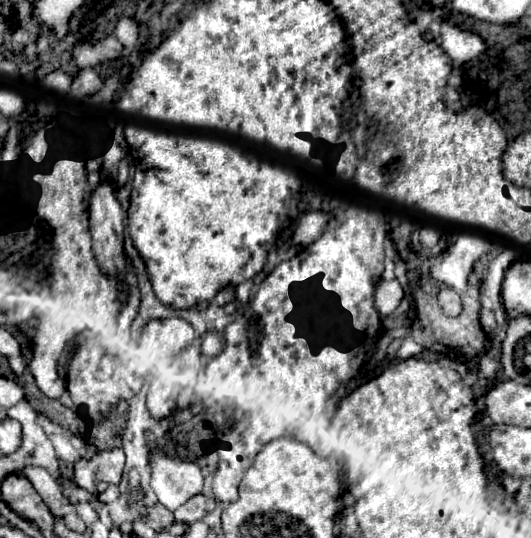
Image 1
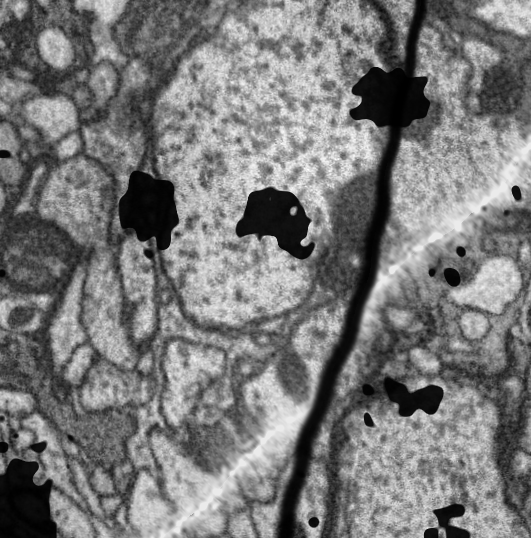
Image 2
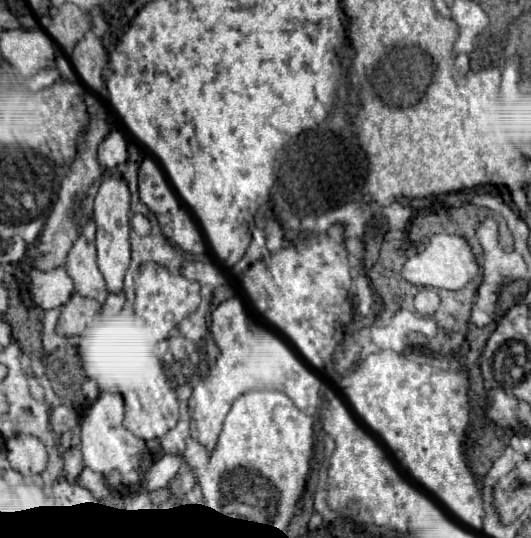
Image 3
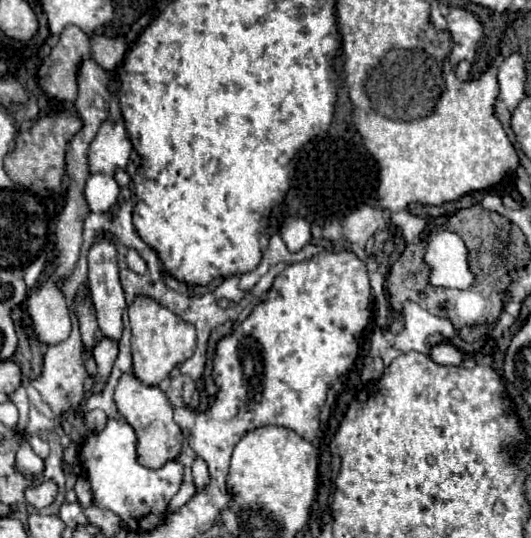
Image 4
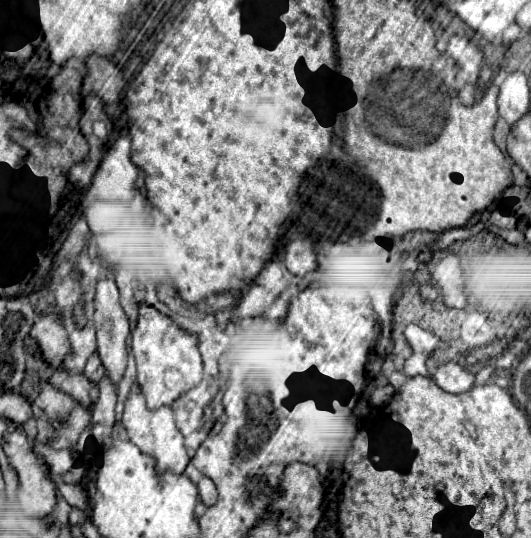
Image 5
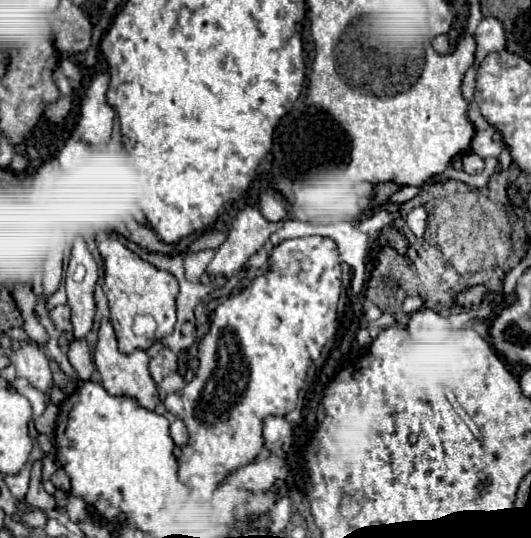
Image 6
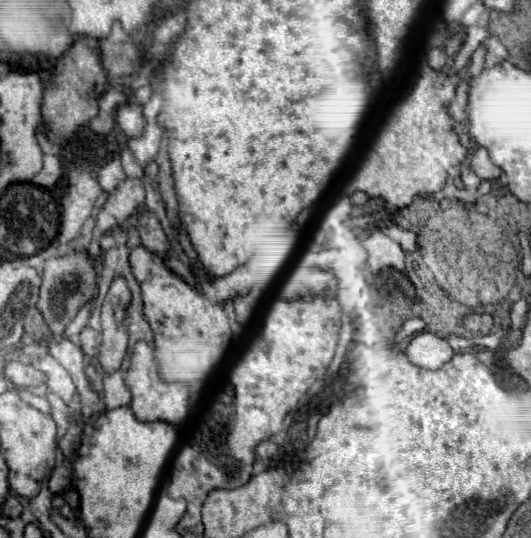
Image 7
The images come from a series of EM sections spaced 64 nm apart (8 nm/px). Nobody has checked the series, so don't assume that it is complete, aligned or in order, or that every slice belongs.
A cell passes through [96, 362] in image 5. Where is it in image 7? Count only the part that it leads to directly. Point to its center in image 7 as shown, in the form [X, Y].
[91, 338]

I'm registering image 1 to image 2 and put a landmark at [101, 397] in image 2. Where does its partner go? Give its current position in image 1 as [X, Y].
[91, 386]

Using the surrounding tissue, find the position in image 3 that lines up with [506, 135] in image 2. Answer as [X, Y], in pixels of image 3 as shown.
[489, 93]

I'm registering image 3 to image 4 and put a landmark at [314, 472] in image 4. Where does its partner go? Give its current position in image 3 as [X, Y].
[308, 444]

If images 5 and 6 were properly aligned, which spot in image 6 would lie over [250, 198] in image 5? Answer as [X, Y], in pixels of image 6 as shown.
[223, 145]

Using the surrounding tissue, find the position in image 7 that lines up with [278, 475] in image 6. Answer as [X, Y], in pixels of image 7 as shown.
[263, 496]

